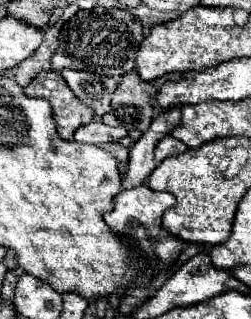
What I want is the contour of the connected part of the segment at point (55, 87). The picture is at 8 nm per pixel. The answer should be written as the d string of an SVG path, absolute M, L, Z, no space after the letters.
M56 71L38 73L28 87L24 87L28 97L46 99L52 105L52 117L58 127L58 135L64 141L72 141L72 135L78 127L92 121L94 111L86 109L78 97L70 91L66 81Z

